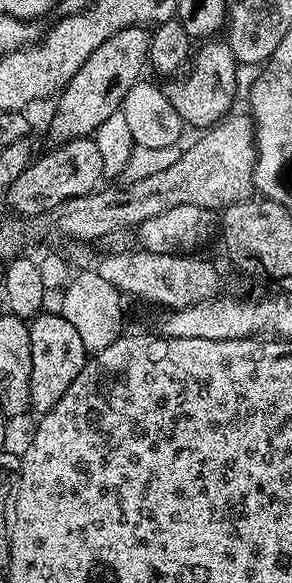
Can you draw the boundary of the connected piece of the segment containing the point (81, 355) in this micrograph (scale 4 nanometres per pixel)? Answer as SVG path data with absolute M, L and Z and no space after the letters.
M41 311L30 321L30 399L28 400L31 412L36 415L49 413L70 391L70 383L78 379L78 371L82 371L84 362L88 360L89 354L86 347L82 347L82 338L78 331L74 331L71 323L60 316L59 312Z

